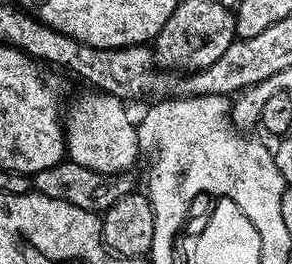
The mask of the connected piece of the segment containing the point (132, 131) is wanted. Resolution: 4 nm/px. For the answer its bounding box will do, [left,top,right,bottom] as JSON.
[65,91,141,175]

